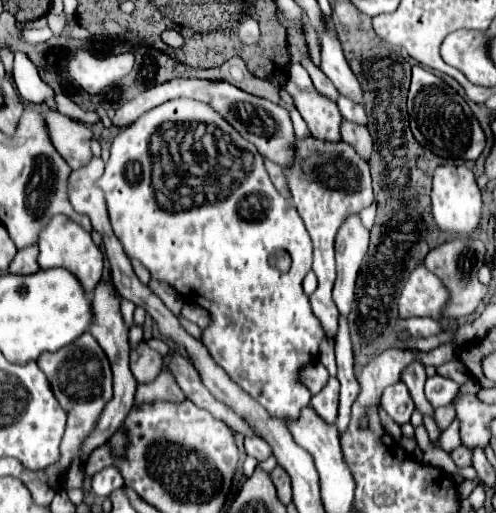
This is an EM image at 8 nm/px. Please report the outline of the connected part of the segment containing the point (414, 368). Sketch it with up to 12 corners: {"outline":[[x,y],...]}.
{"outline":[[413,360],[401,380],[421,414],[431,414],[433,408],[423,396],[425,366]]}

